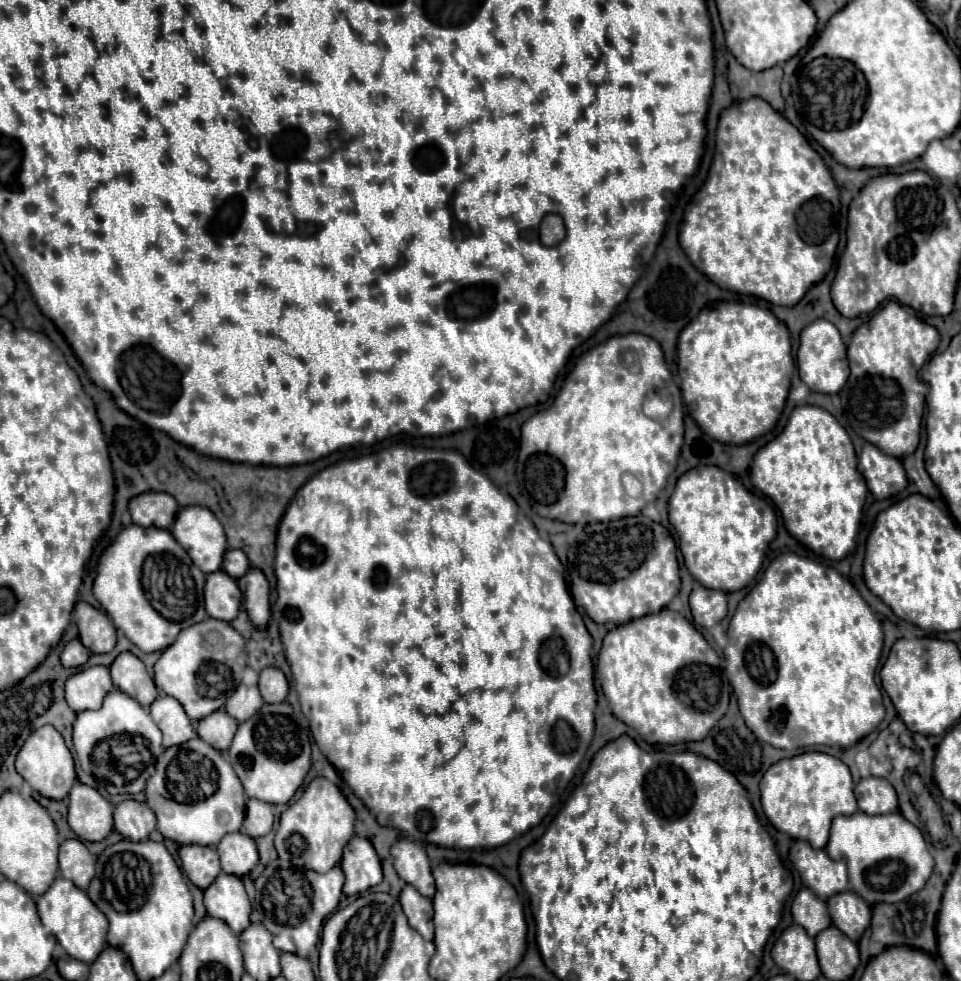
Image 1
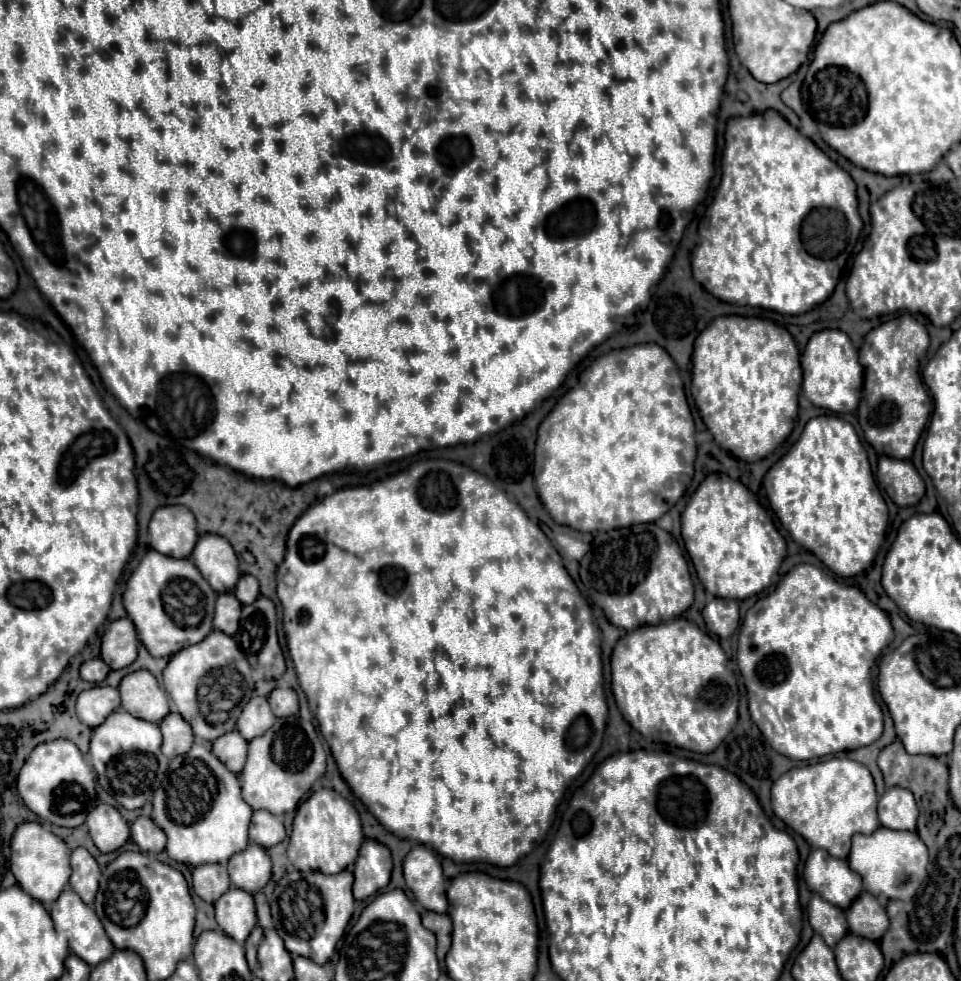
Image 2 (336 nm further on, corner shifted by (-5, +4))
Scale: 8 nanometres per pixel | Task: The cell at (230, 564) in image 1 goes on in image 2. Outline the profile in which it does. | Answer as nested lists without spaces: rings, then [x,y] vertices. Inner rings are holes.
[[[242,575],[240,581],[238,581],[238,587],[234,589],[234,595],[236,599],[242,603],[242,605],[250,605],[258,599],[260,595],[260,585],[258,585],[258,579],[252,577],[252,575]]]

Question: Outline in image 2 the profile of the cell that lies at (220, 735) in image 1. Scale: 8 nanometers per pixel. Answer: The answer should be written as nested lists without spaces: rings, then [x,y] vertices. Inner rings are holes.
[[[230,731],[222,737],[218,737],[212,743],[212,753],[232,771],[232,773],[240,773],[244,763],[246,763],[246,755],[248,755],[248,741],[242,739],[242,735],[238,735],[238,731]]]

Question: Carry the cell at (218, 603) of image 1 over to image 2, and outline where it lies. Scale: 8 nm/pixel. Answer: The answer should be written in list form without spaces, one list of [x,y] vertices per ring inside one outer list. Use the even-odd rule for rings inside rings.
[[[218,595],[214,629],[222,631],[226,635],[234,635],[238,629],[240,611],[242,611],[242,603],[238,603],[238,599],[234,595]]]

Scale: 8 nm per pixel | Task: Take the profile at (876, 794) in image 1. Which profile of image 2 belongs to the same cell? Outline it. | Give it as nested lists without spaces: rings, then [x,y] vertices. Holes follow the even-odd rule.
[[[902,787],[888,789],[878,801],[878,817],[882,827],[894,831],[916,831],[918,805],[914,795]]]

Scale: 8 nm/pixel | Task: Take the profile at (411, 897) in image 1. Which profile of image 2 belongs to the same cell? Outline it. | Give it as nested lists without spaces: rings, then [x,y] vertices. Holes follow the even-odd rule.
[[[424,913],[422,923],[428,931],[432,931],[438,939],[438,959],[444,963],[444,957],[450,949],[450,937],[452,937],[452,921],[448,915],[438,915],[438,913]]]

